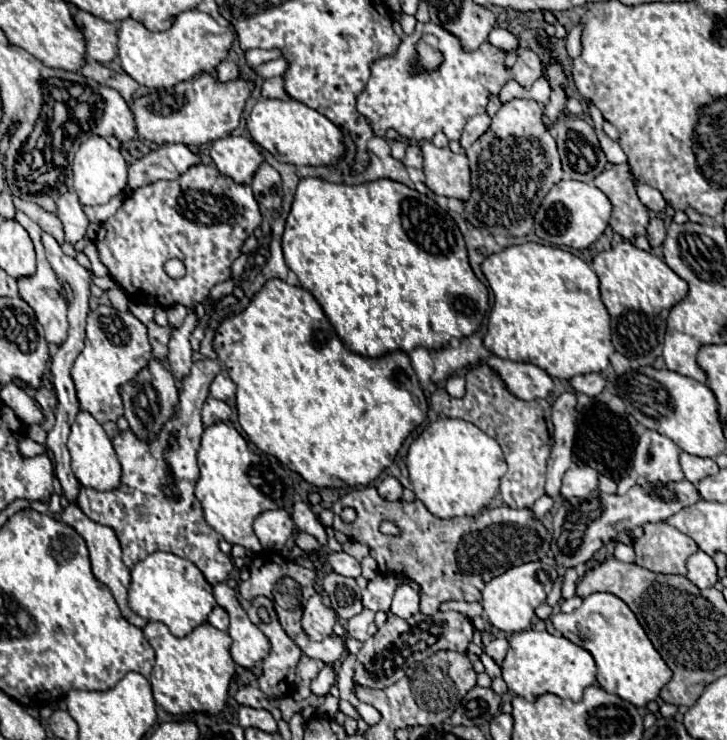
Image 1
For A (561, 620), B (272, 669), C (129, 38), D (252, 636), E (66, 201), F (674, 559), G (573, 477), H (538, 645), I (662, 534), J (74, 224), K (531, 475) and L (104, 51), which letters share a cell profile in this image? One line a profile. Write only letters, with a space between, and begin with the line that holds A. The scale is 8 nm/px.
A
B
C
D
E J
F I
G
H
K
L

